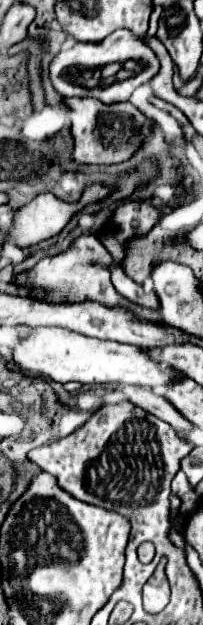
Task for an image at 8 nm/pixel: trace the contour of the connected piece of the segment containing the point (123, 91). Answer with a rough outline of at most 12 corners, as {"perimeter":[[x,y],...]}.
{"perimeter":[[130,30],[50,62],[62,98],[126,102],[160,64]]}

